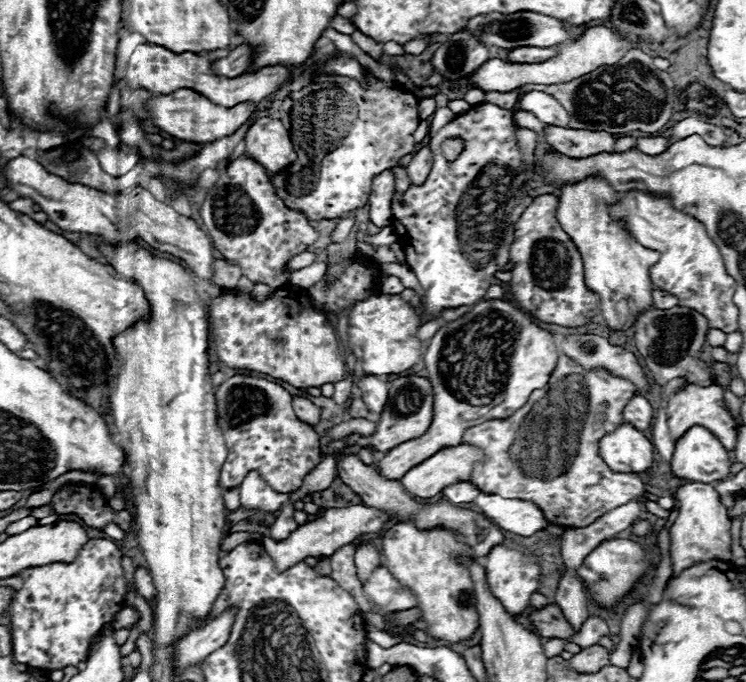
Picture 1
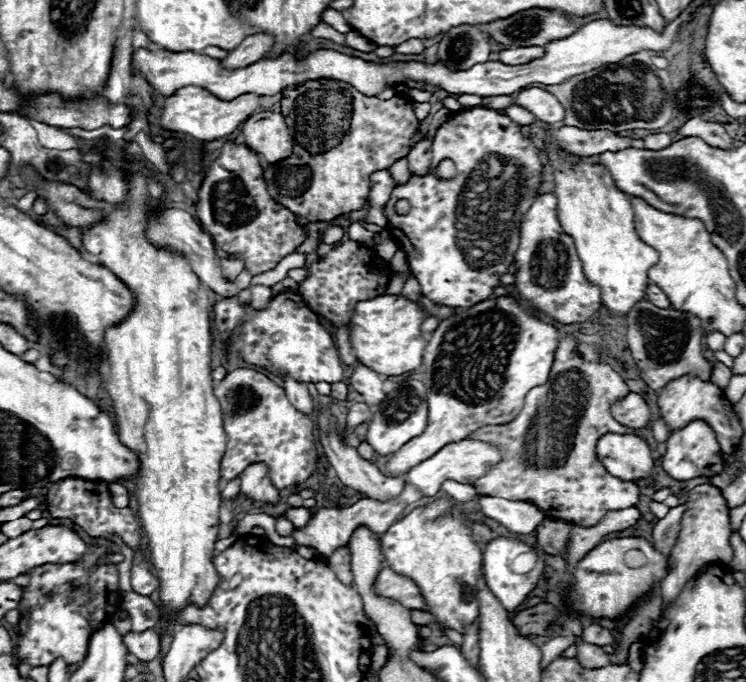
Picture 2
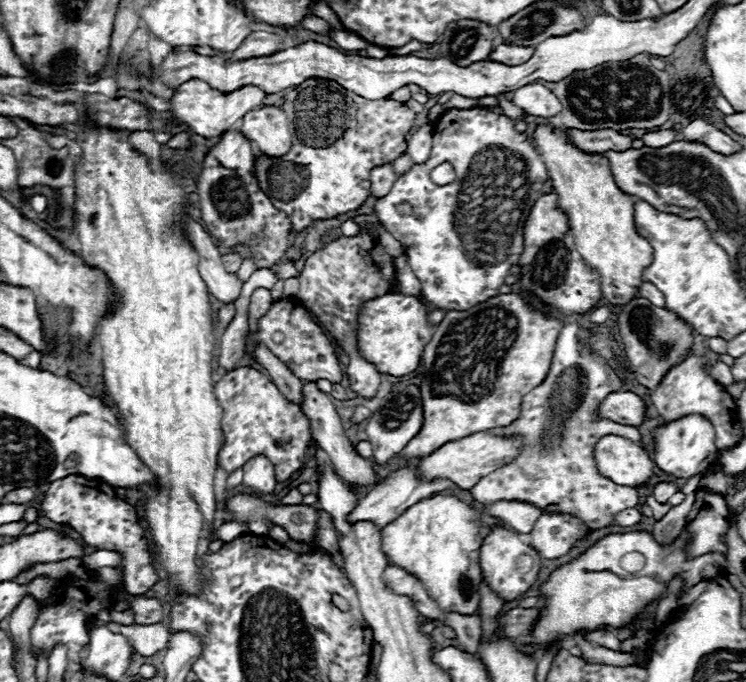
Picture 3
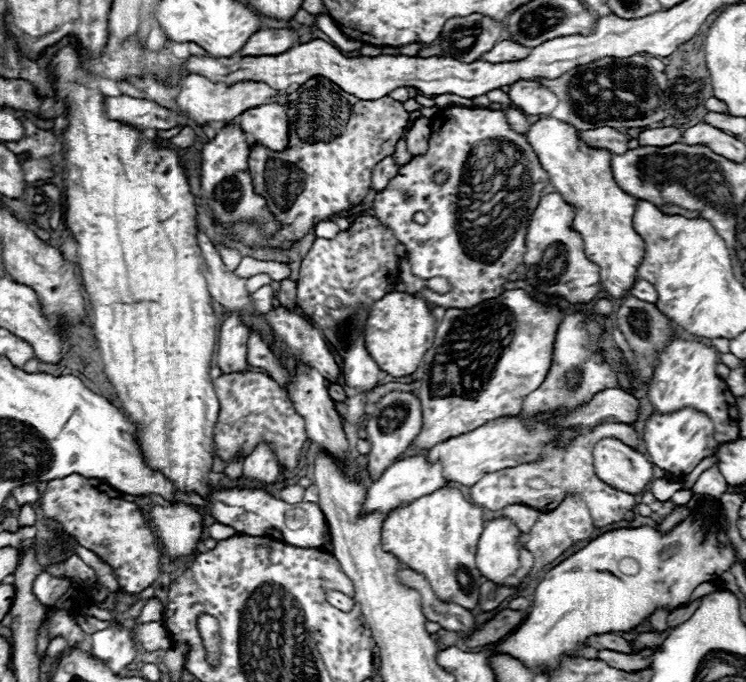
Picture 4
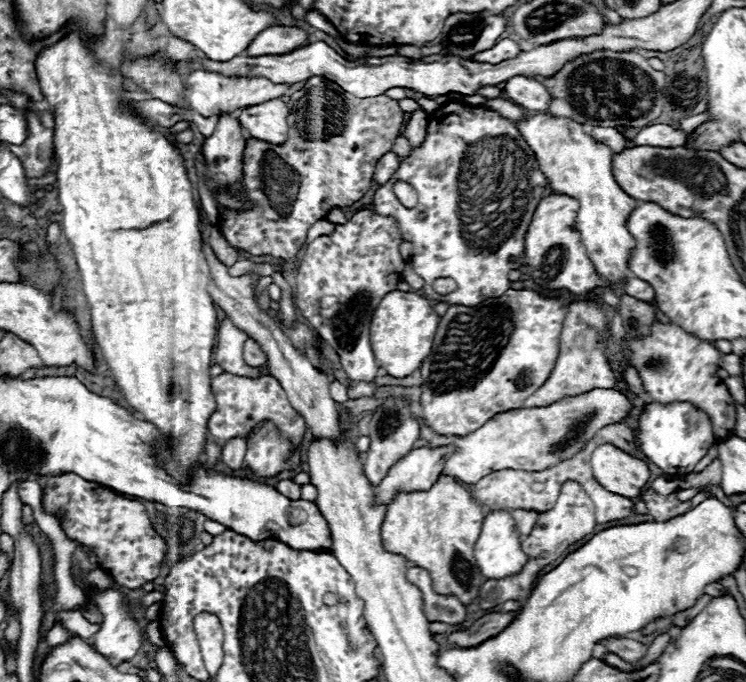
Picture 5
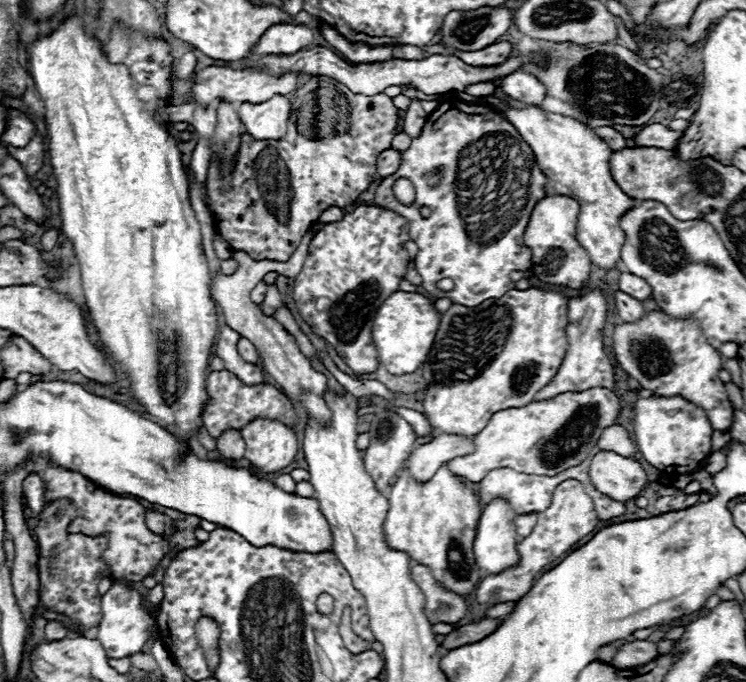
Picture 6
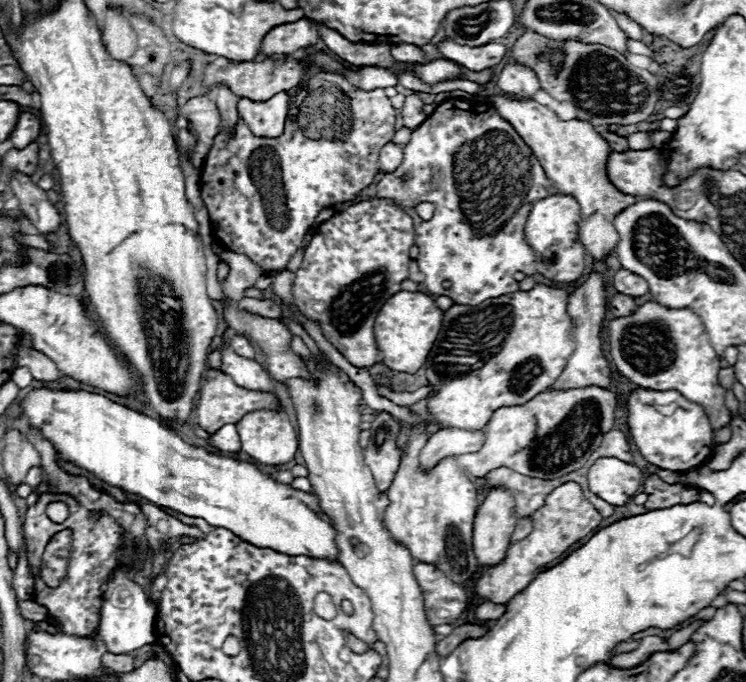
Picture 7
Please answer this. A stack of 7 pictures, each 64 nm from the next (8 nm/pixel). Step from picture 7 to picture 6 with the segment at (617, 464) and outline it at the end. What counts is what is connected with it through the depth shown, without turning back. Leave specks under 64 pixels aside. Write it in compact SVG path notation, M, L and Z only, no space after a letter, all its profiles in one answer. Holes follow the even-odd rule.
M598 452L592 458L588 476L598 492L616 502L636 498L646 484L646 474L640 462L622 458L614 452Z

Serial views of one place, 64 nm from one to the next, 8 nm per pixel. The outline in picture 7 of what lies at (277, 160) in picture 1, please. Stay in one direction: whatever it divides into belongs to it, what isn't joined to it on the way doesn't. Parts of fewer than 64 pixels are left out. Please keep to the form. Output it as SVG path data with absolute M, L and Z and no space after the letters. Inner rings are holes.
M288 92L274 94L274 98L264 100L264 102L240 98L238 114L256 136L276 138L284 132L284 122L288 118L288 106L290 106Z

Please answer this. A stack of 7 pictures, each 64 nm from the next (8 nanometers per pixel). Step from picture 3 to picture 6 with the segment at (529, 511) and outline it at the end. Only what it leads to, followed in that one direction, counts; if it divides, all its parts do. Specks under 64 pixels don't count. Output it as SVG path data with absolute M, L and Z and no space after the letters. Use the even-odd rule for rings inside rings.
M520 514L520 516L516 516L516 532L522 538L526 538L532 532L534 524L536 524L536 514Z

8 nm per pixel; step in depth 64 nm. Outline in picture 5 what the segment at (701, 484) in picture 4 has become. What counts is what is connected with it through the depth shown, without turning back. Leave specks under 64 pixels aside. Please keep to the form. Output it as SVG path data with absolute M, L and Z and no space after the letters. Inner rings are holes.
M716 458L712 464L706 466L704 472L698 474L690 474L688 478L682 476L678 480L678 488L690 488L690 486L704 486L704 484L718 484L720 482L720 470L722 470L721 461Z

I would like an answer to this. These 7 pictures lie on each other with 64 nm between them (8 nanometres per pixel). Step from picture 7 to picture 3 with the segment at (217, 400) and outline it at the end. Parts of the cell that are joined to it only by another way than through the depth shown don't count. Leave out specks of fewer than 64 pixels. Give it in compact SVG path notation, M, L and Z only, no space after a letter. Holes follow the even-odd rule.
M236 368L214 384L214 394L222 406L220 428L224 446L218 452L218 462L226 472L244 466L256 454L266 454L276 470L276 480L284 482L302 468L306 448L310 446L310 424L302 410L288 402L276 384L254 368Z

